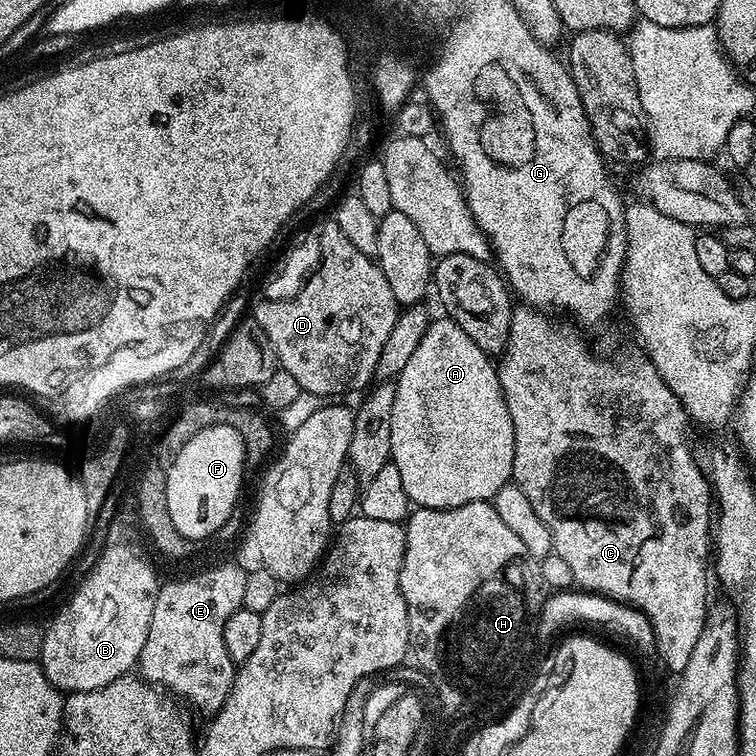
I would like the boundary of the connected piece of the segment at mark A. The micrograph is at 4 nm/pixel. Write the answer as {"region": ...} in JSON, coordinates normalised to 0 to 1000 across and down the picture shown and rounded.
{"region":[[[583,421],[573,422],[566,430],[563,442],[558,442],[558,452],[553,452],[548,468],[542,468],[542,479],[537,479],[537,489],[532,489],[521,503],[524,520],[521,521],[521,553],[516,563],[516,595],[519,606],[516,612],[526,616],[526,627],[534,639],[541,663],[550,672],[599,672],[601,669],[616,669],[616,664],[632,664],[634,661],[649,663],[651,657],[664,648],[677,635],[677,618],[680,616],[680,558],[675,558],[675,542],[667,530],[667,517],[661,509],[661,495],[652,472],[644,471],[616,443],[616,437],[606,431],[598,423]]]}

